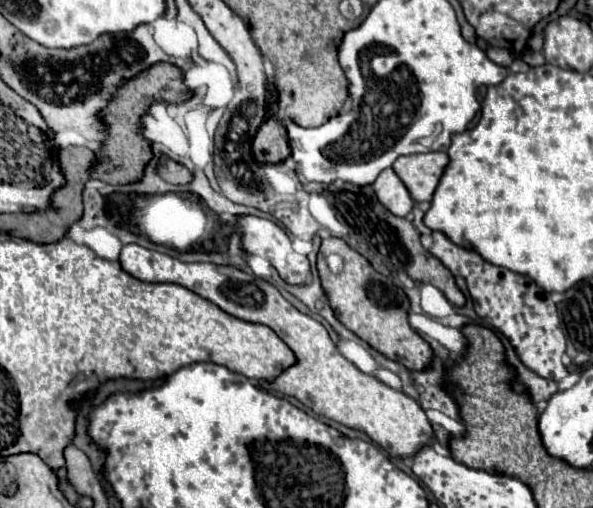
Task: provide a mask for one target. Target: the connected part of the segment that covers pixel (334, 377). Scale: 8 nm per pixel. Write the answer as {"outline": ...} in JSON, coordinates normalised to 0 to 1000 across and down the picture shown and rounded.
{"outline":[[[212,480],[206,488],[202,520],[219,543],[239,555],[304,559],[331,575],[334,583],[361,594],[388,622],[455,642],[492,685],[492,693],[503,705],[499,720],[479,728],[455,756],[455,764],[482,780],[496,780],[530,815],[550,819],[587,843],[617,850],[637,878],[644,878],[664,902],[695,902],[705,894],[705,882],[715,882],[718,874],[725,874],[725,866],[732,866],[728,835],[698,783],[685,780],[681,772],[661,768],[631,740],[607,732],[590,709],[583,709],[570,693],[553,650],[519,618],[503,614],[455,555],[422,543],[395,524],[314,520],[283,500],[270,500],[233,480]]]}

